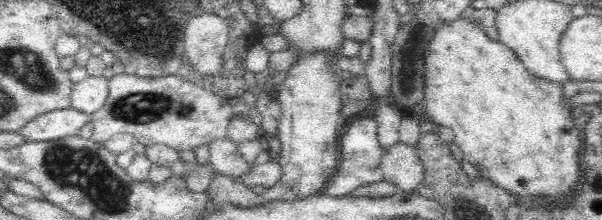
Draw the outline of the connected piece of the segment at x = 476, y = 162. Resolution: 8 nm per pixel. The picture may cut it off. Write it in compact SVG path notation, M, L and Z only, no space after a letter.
M459 16L453 20L440 20L436 25L431 37L426 37L426 40L422 43L421 48L422 62L424 63L422 71L422 84L423 84L423 105L426 114L426 118L431 120L436 128L445 126L451 130L452 135L455 136L455 145L457 145L463 154L463 160L471 162L475 167L479 168L482 176L485 179L489 179L493 184L512 192L517 199L529 198L529 200L550 200L550 202L557 202L557 200L563 200L567 194L571 194L575 182L577 182L577 176L579 176L579 154L581 147L580 140L580 128L579 123L572 120L569 116L569 111L561 105L561 83L551 83L545 80L539 80L529 75L523 64L517 59L517 56L509 48L506 48L499 40L493 40L486 34L485 29L481 27L481 23L477 23L477 20L472 16L465 18L465 16Z

